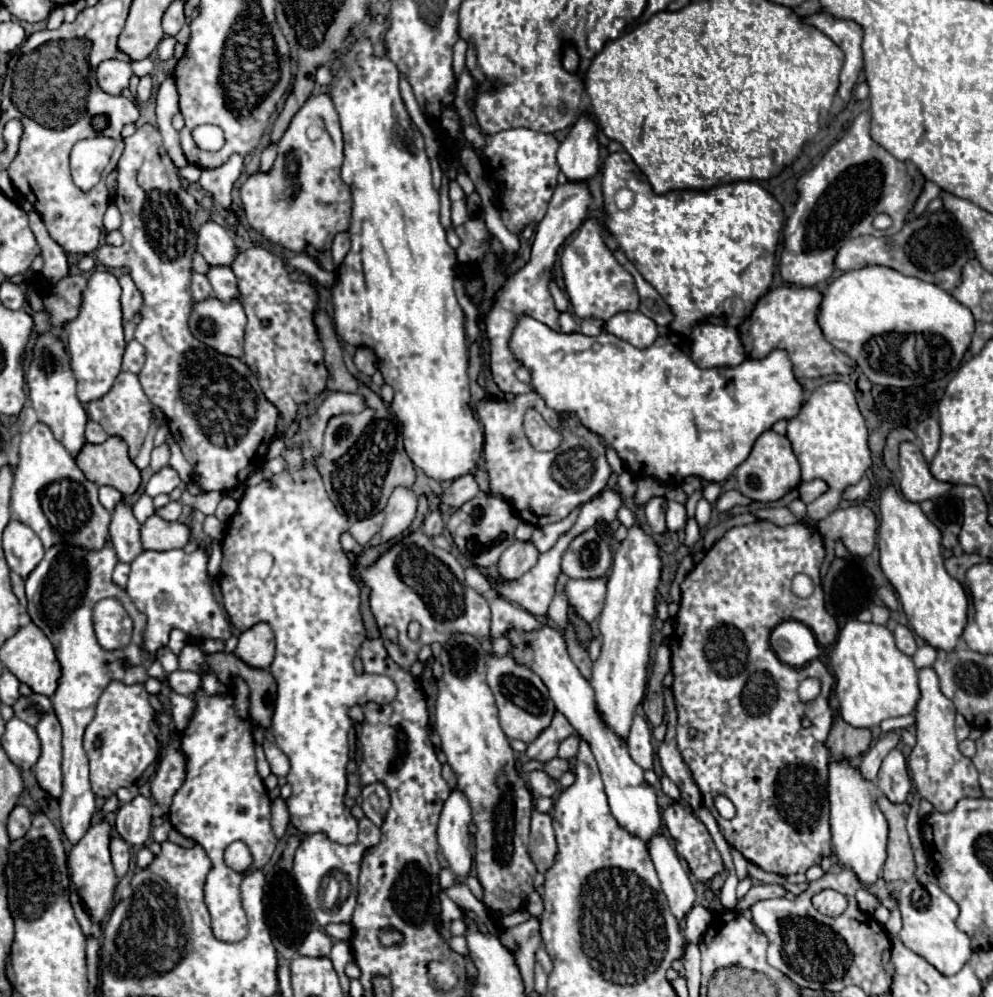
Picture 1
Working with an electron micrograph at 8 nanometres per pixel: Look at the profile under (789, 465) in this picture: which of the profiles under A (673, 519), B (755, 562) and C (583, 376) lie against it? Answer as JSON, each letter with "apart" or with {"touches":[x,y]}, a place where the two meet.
{"A":"apart","B":"apart","C":{"touches":[749,452]}}

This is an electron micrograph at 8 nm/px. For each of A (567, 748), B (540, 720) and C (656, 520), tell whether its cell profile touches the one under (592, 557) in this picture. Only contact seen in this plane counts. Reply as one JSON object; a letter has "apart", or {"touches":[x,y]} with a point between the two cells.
{"A":"apart","B":"apart","C":"apart"}

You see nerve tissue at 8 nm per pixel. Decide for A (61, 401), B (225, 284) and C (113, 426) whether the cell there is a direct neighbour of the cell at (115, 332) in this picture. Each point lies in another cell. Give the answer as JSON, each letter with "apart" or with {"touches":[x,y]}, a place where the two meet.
{"A":{"touches":[75,386]},"B":"apart","C":{"touches":[107,392]}}

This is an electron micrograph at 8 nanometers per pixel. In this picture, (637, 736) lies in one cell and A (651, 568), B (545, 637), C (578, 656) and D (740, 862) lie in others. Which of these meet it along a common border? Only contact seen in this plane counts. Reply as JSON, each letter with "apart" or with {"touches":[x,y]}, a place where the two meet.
{"A":{"touches":[630,726]},"B":{"touches":[632,758]},"C":"apart","D":"apart"}

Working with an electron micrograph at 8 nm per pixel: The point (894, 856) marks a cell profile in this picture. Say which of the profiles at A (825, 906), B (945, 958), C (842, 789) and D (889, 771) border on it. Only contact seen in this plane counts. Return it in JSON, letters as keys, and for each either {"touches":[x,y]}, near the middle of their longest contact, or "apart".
{"A":"apart","B":{"touches":[905,880]},"C":{"touches":[887,832]},"D":{"touches":[892,802]}}

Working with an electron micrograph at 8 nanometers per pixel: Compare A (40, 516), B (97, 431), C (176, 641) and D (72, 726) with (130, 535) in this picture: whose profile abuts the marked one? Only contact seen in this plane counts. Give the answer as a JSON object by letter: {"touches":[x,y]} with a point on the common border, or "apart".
{"A":{"touches":[109,525]},"B":"apart","C":"apart","D":{"touches":[114,550]}}

